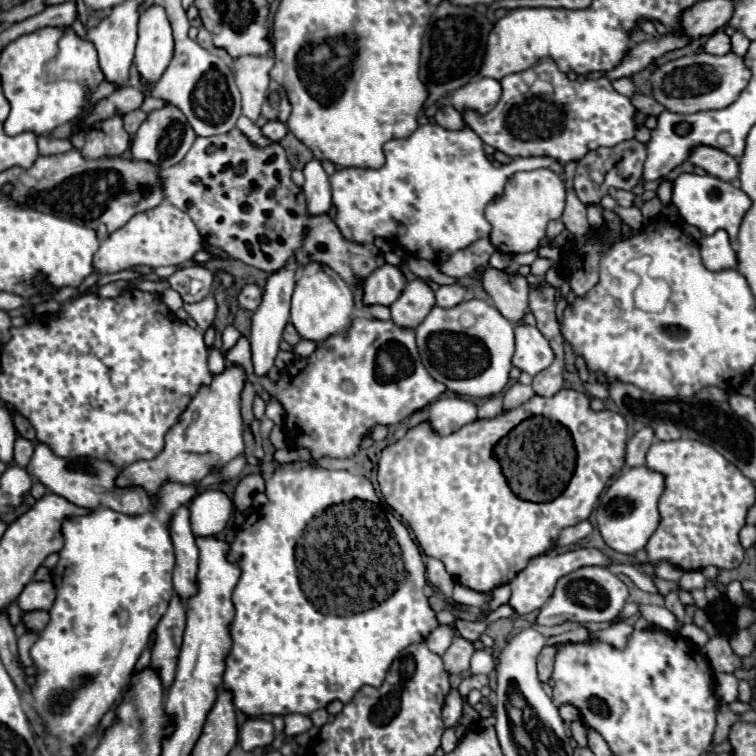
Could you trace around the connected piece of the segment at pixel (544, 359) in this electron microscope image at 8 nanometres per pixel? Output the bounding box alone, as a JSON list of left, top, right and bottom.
[512,323,554,375]

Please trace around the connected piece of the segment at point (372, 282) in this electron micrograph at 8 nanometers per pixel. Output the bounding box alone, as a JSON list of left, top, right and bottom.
[362,263,406,307]

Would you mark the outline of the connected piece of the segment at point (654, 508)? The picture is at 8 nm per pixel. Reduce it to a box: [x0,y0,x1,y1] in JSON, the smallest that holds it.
[596,465,666,555]

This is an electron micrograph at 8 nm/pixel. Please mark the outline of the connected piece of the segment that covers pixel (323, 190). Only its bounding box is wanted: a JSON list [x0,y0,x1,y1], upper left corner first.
[304,159,332,215]

